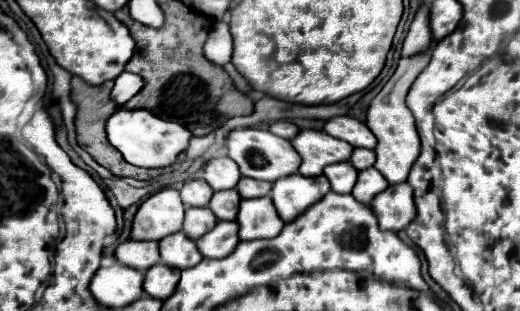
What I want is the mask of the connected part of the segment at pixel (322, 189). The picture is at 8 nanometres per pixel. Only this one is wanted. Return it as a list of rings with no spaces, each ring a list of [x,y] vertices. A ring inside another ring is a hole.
[[[292,174],[280,178],[272,186],[270,196],[274,200],[276,210],[280,212],[280,218],[284,222],[292,222],[304,210],[320,202],[328,192],[330,192],[330,182],[326,176],[306,178],[302,174]]]

